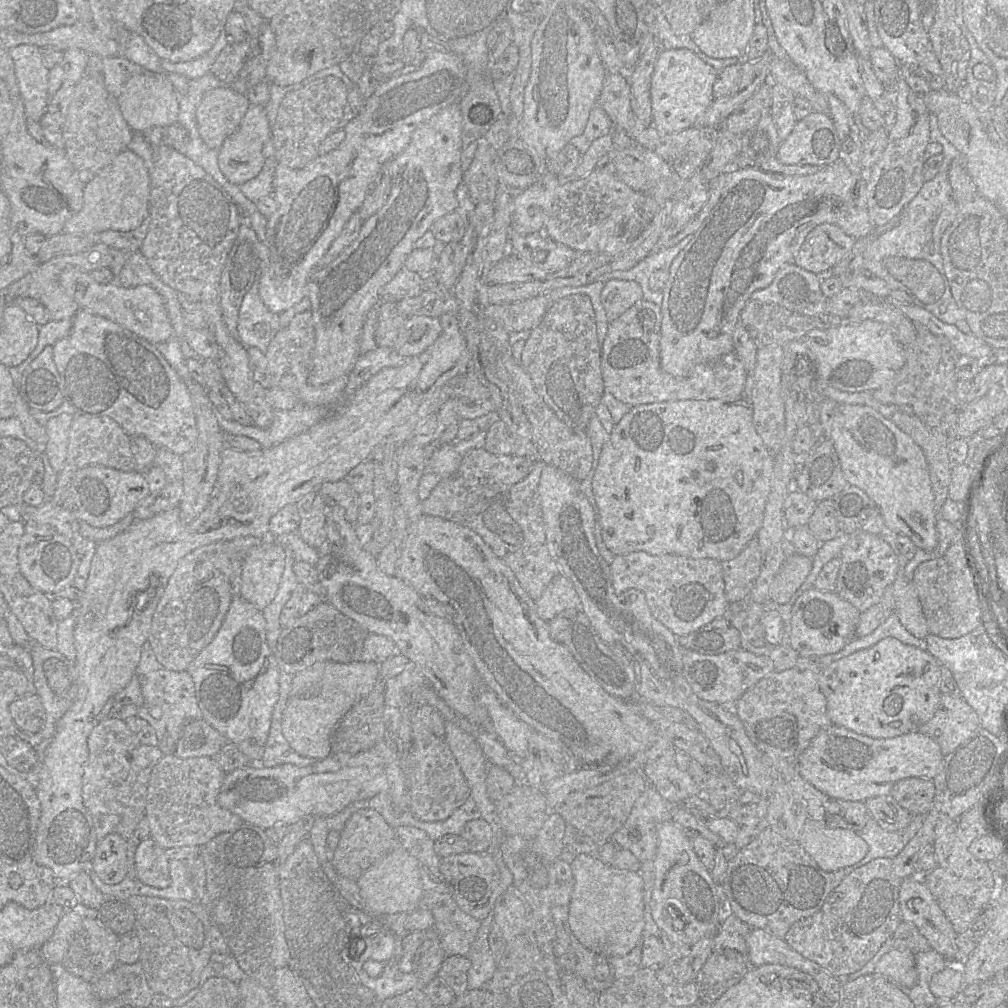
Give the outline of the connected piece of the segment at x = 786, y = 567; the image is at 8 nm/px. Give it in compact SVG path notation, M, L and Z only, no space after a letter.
M797 553L787 556L769 589L770 601L786 604L800 589L812 568L813 558Z

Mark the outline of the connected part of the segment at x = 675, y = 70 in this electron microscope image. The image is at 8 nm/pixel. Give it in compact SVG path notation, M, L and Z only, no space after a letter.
M689 49L660 51L651 81L653 126L662 134L677 133L694 126L715 99L713 86L717 76L718 71Z

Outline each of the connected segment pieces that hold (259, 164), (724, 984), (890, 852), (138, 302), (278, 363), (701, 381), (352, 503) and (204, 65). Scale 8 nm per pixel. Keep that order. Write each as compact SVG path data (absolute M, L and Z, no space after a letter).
M250 104L237 130L228 136L218 152L218 165L226 179L235 185L241 185L255 178L262 170L265 157L263 148L272 137L266 107Z
M731 949L714 951L694 980L700 1002L717 1001L752 968L743 956Z
M913 815L912 821L907 827L890 832L882 829L876 820L870 817L864 828L857 832L867 842L868 853L858 863L844 868L845 872L849 874L877 858L896 857L923 826L924 818L925 815Z
M77 269L64 270L59 276L59 283L81 308L121 325L152 345L166 342L173 337L173 329L163 298L150 286L127 288L115 282L100 284L94 280L91 272Z
M310 310L297 314L286 327L272 339L266 351L272 387L296 392L308 377L308 363L314 347L315 332Z
M644 299L609 322L607 335L601 345L604 391L629 406L743 395L749 373L734 351L715 362L695 365L686 377L674 377L664 372L660 364L661 323L661 305Z
M345 480L325 482L319 491L328 508L341 507L345 518L356 526L359 514L359 495Z
M222 30L217 41L208 52L194 60L186 62L171 62L168 60L162 60L162 71L165 73L172 72L184 75L188 79L200 78L210 72L210 67L227 44L226 33Z

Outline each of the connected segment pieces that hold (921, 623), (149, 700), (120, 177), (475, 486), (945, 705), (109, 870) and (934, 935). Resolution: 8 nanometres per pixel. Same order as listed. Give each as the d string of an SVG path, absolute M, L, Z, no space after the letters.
M903 569L899 570L892 583L892 591L895 600L894 613L901 624L913 636L925 639L929 634L927 620L914 582L904 575Z
M149 641L143 644L140 659L135 670L141 693L144 698L136 717L148 722L157 735L157 747L163 755L175 754L185 723L201 719L202 713L195 696L195 686L187 671L173 671L164 668L157 660Z
M126 149L85 185L82 208L65 222L62 233L97 237L103 231L129 232L149 216L149 207L149 171L141 157Z
M515 438L515 453L492 454L483 448L465 452L454 473L439 481L429 497L421 502L425 515L437 516L466 526L482 537L484 542L499 557L533 545L545 543L545 525L540 506L538 484L545 464L538 459L533 438Z
M942 694L934 716L917 731L933 739L946 756L980 727L981 722L976 711L963 697Z
M108 834L98 842L92 871L108 884L119 884L127 876L127 840L119 834Z
M922 877L904 879L899 891L899 905L902 921L913 923L932 949L946 959L956 958L957 933Z

